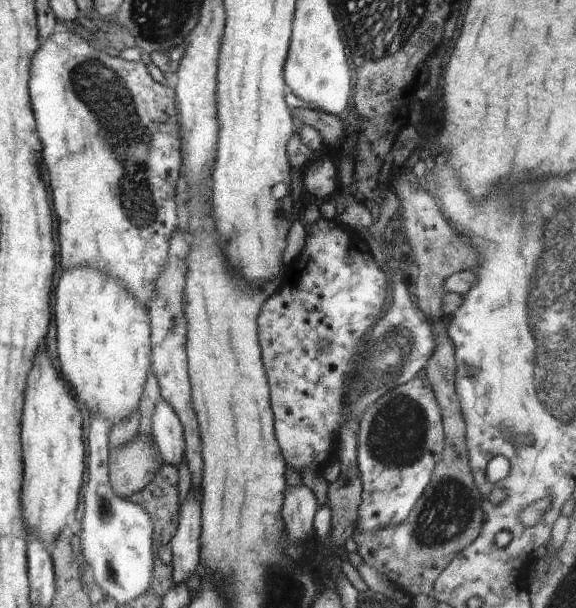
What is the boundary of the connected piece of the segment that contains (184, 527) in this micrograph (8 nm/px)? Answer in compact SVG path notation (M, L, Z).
M189 490L183 503L180 503L177 529L168 543L172 553L172 578L175 584L185 583L192 573L198 572L202 567L201 532L201 497Z

